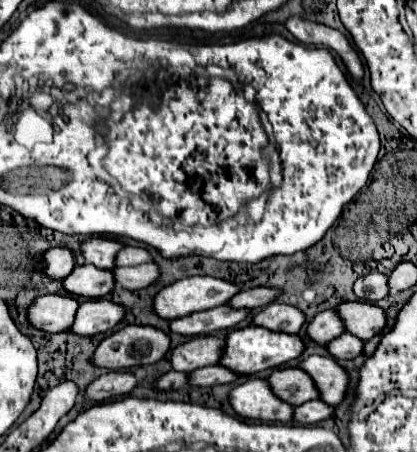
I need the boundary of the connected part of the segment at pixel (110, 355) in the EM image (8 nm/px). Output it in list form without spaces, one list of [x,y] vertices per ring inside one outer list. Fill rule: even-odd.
[[[127,325],[105,337],[93,357],[93,367],[123,371],[129,367],[151,365],[169,351],[169,335],[155,327]]]

